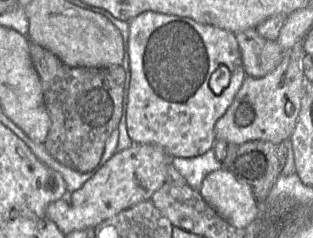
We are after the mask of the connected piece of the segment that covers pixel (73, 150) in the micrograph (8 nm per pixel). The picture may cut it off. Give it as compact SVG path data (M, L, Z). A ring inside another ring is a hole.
M29 41L29 53L37 71L44 96L44 103L51 119L51 127L45 140L49 154L59 163L77 172L94 170L103 155L106 141L118 127L122 116L125 70L122 65L111 67L71 67L63 63L48 49Z

